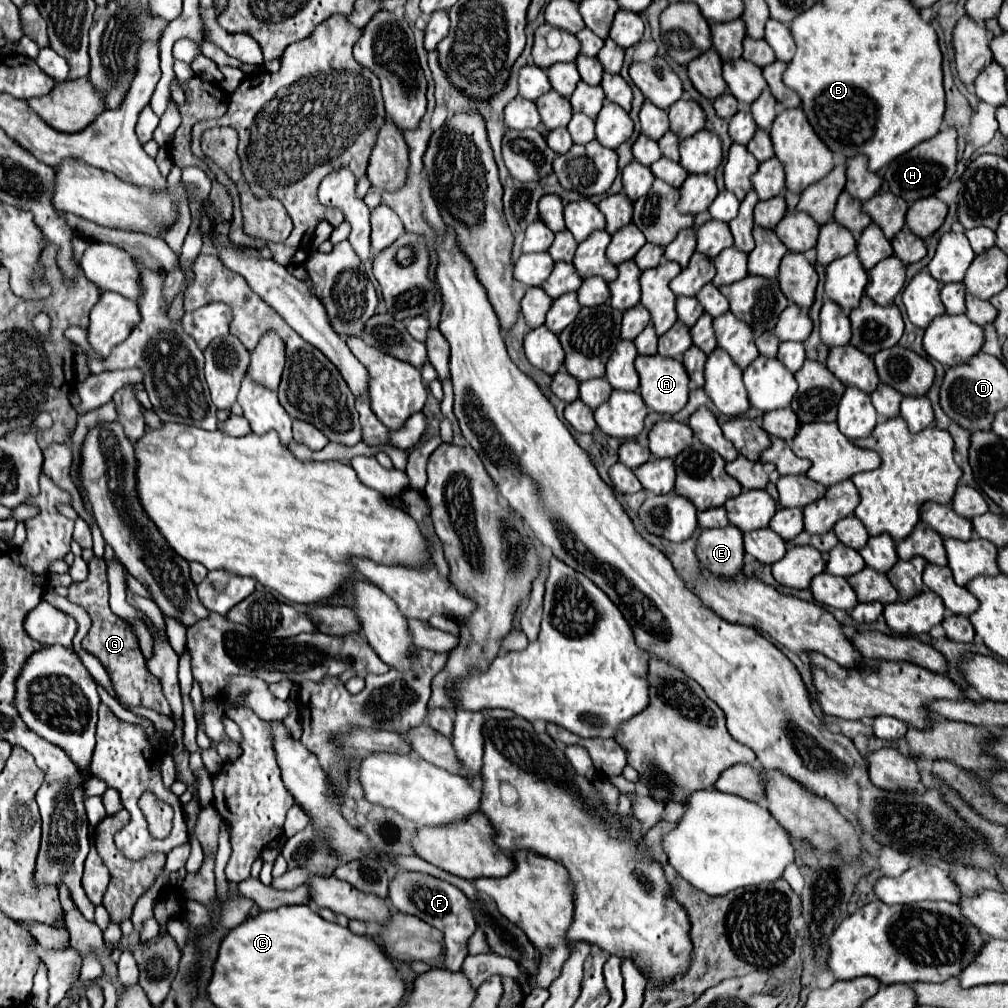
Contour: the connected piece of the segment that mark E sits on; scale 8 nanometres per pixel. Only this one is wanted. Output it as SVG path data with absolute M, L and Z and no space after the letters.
M735 525L707 529L699 535L695 555L701 569L715 577L737 577L743 569L743 535Z

